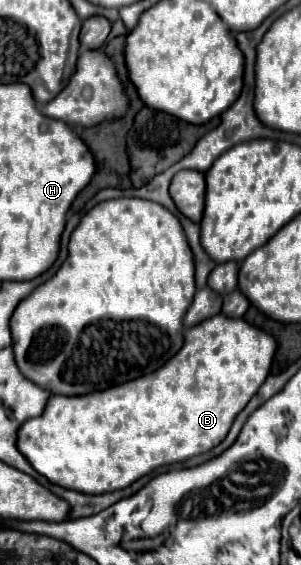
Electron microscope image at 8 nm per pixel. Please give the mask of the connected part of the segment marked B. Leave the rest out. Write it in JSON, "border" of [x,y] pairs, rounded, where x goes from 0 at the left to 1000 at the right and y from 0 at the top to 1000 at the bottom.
{"border":[[[791,510],[751,520],[738,542],[744,556],[731,552],[645,581],[618,581],[605,619],[498,665],[465,665],[458,673],[432,673],[432,680],[399,680],[392,687],[299,701],[166,701],[146,733],[80,747],[60,761],[66,800],[166,853],[252,871],[346,874],[405,867],[532,825],[611,818],[724,789],[751,775],[791,729],[811,726],[884,673],[924,616],[897,591],[791,563],[811,559],[824,542],[831,535]]]}

